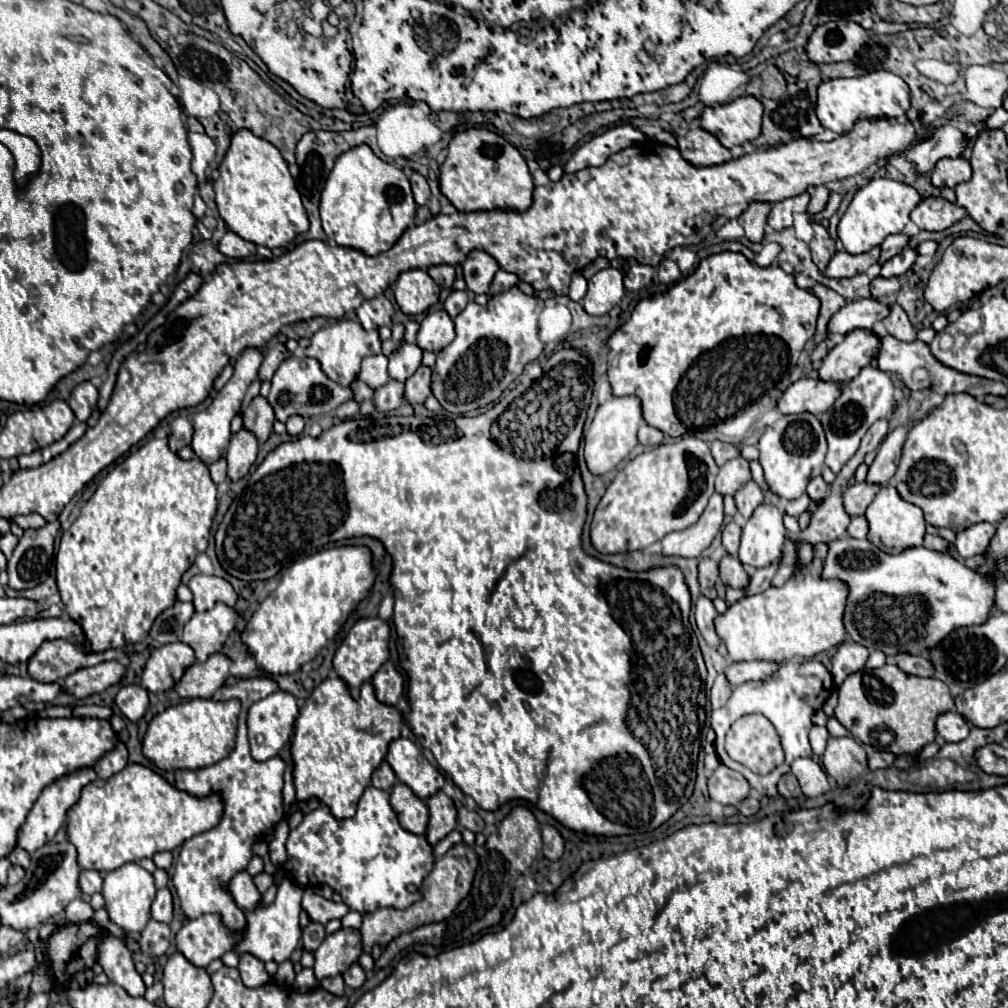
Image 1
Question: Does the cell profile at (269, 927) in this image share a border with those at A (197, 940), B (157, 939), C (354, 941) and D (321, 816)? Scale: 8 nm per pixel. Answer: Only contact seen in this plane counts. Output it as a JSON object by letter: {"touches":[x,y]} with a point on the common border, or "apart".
{"A":{"touches":[236,941]},"B":"apart","C":"apart","D":{"touches":[295,883]}}

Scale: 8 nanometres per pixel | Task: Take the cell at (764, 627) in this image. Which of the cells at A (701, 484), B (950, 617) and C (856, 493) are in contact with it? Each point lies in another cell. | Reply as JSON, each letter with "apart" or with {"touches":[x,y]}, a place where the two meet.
{"A":"apart","B":{"touches":[846,595]},"C":"apart"}

